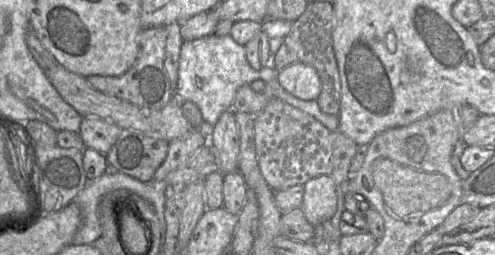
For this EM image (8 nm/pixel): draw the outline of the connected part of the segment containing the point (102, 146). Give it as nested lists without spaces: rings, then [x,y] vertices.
[[[97,116],[82,118],[79,136],[85,148],[106,155],[117,141],[122,129],[112,122]]]

